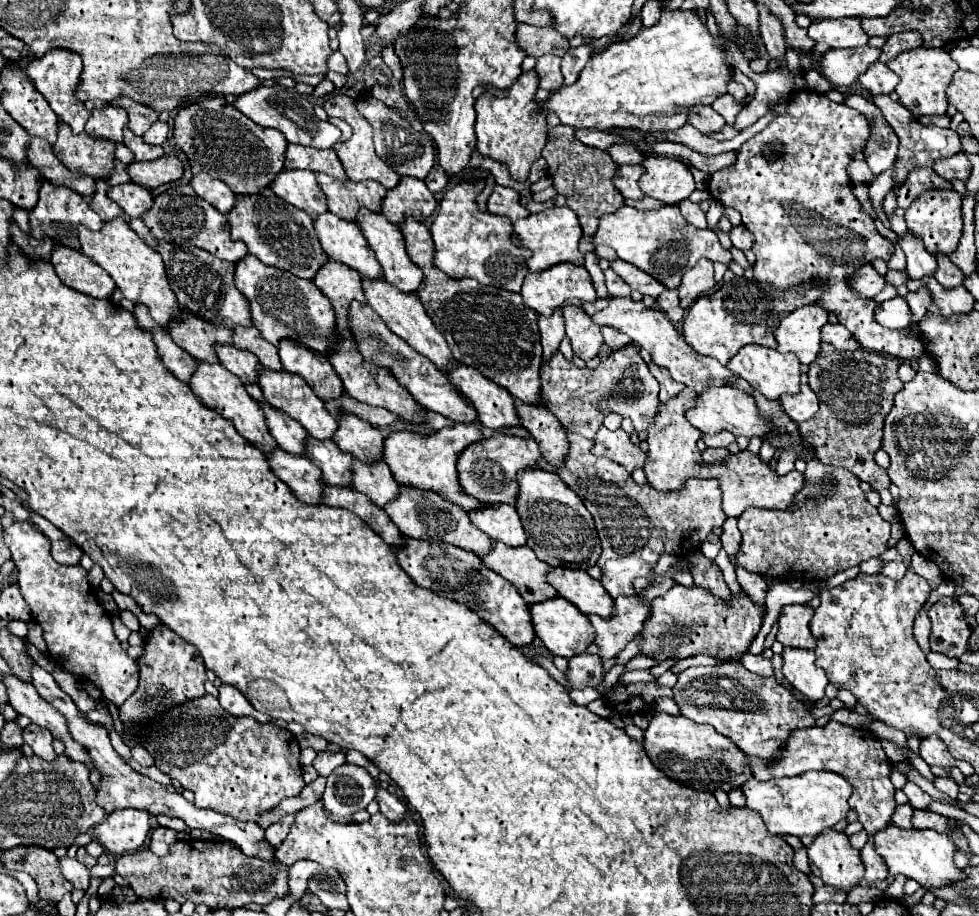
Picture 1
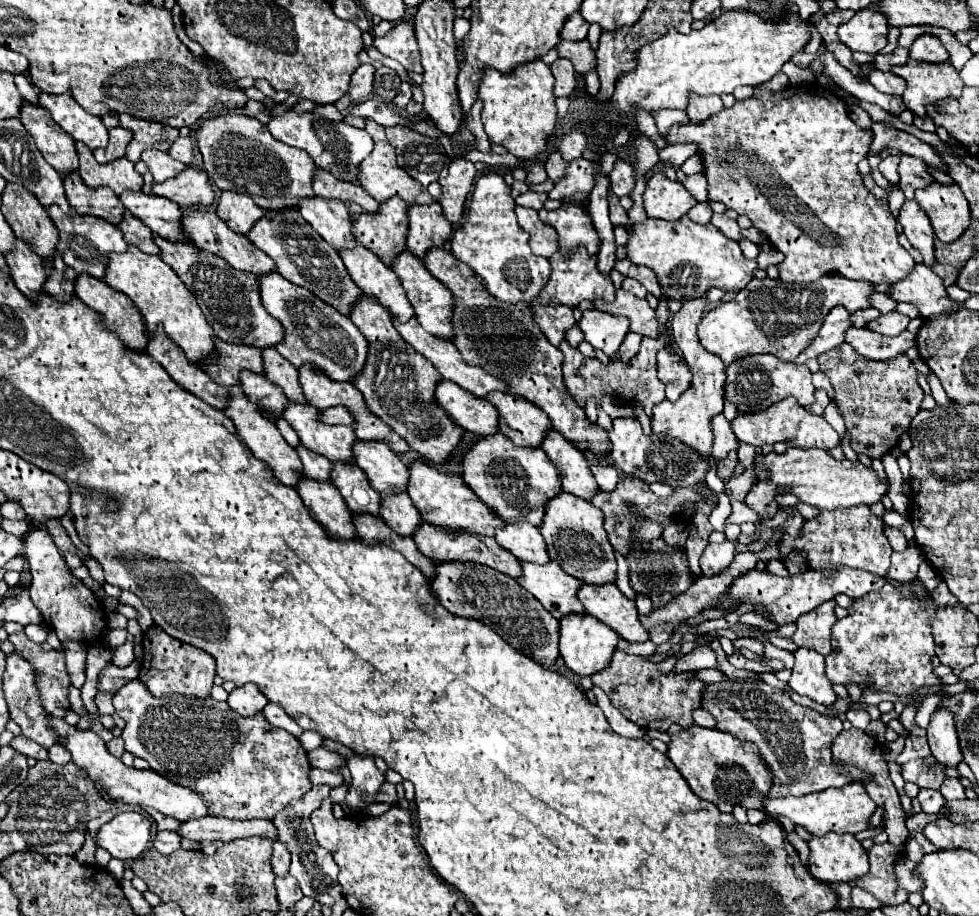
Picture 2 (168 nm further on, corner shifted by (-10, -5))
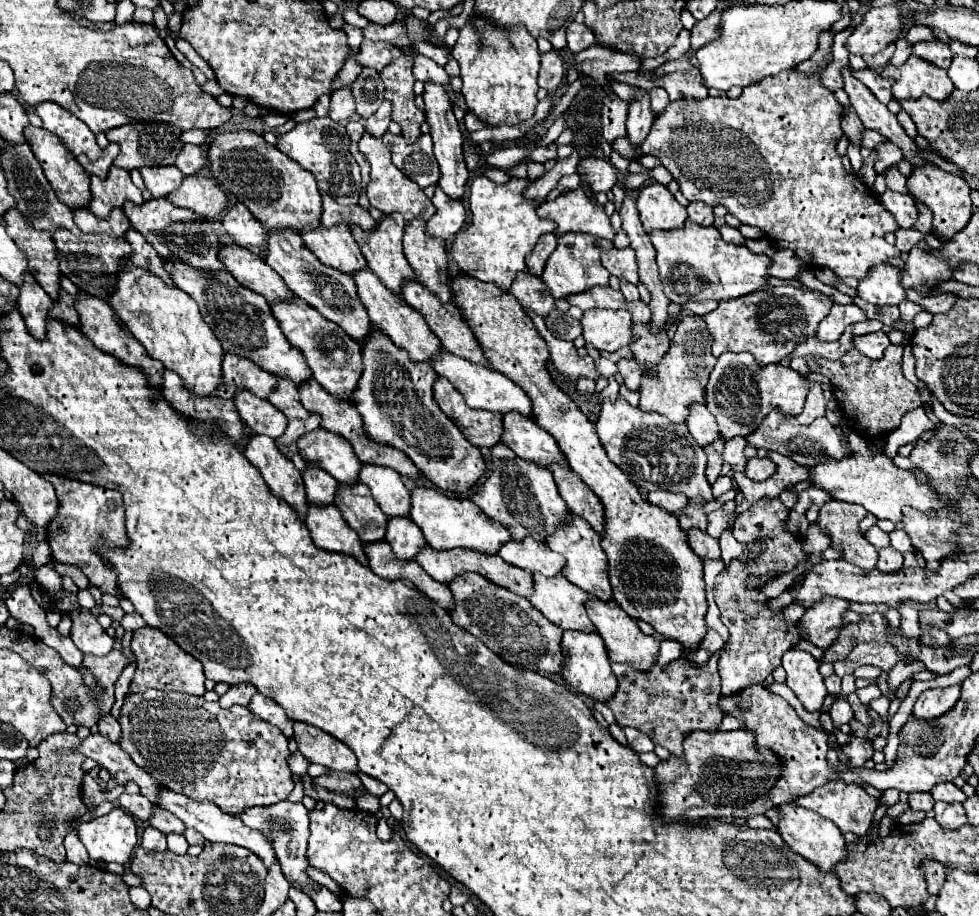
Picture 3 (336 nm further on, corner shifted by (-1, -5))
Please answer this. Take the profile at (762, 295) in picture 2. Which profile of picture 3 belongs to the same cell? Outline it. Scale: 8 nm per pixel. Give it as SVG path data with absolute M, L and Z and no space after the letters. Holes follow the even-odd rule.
M775 287L769 291L755 291L755 295L743 295L733 301L719 301L719 307L703 315L709 335L713 339L711 353L719 357L725 351L749 351L759 365L779 363L791 351L813 337L819 321L833 307L833 299L821 291L803 287Z

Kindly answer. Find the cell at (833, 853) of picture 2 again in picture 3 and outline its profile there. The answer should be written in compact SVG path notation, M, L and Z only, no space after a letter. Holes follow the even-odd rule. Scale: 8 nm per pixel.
M795 803L781 805L779 809L781 809L781 821L777 825L777 831L783 837L783 841L791 847L793 853L805 857L819 871L825 871L825 873L833 871L833 867L837 863L841 863L841 859L847 857L847 843L845 843L843 833L839 831L837 825L829 823L821 815L817 815L817 813L813 813L813 811L805 809L805 807L799 807Z

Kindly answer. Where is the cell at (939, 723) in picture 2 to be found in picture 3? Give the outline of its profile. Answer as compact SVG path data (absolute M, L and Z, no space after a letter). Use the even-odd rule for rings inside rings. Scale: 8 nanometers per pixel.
M953 685L947 689L927 689L919 695L913 717L917 719L937 719L955 707L961 693L961 685Z

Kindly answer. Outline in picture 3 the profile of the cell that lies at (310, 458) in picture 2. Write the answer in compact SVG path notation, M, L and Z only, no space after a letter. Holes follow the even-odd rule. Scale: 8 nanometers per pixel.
M307 465L303 471L303 481L305 481L305 491L307 491L307 501L317 503L317 505L329 505L333 503L337 481L329 477L327 471L321 471L319 467Z

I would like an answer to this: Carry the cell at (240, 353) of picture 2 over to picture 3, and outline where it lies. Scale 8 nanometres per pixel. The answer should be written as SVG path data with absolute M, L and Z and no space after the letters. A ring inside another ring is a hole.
M225 353L223 385L221 385L221 389L215 391L215 395L223 397L223 399L231 399L237 389L247 387L257 397L267 399L273 385L277 385L275 375L269 375L267 371L261 371L261 367L257 367L251 359L241 359L239 355Z

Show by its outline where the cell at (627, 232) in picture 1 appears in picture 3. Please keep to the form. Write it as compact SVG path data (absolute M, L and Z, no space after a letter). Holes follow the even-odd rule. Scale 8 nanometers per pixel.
M689 221L681 229L651 231L649 239L657 251L659 277L667 287L667 297L677 305L685 305L687 301L737 299L741 295L769 287L769 257L755 255L743 245L725 243L715 227L699 227Z

